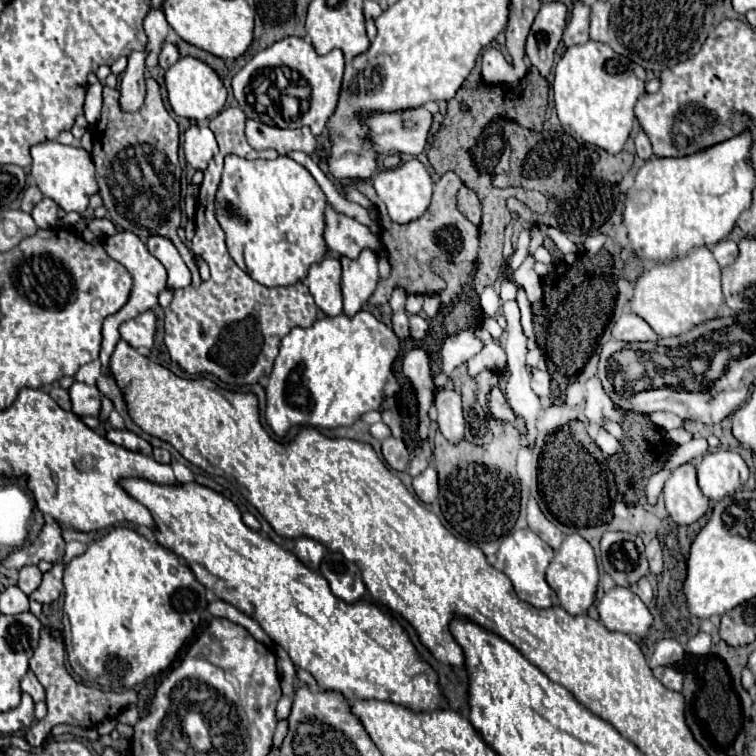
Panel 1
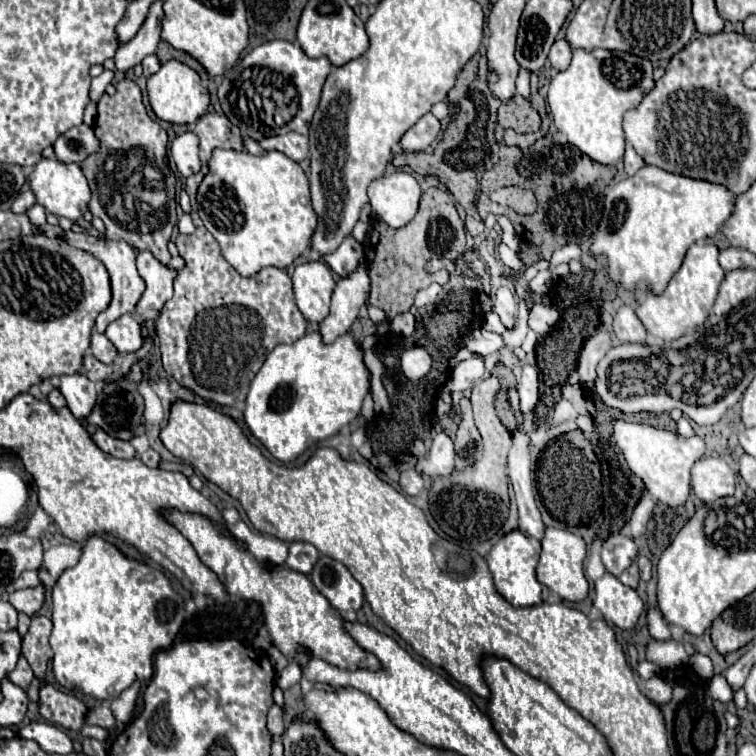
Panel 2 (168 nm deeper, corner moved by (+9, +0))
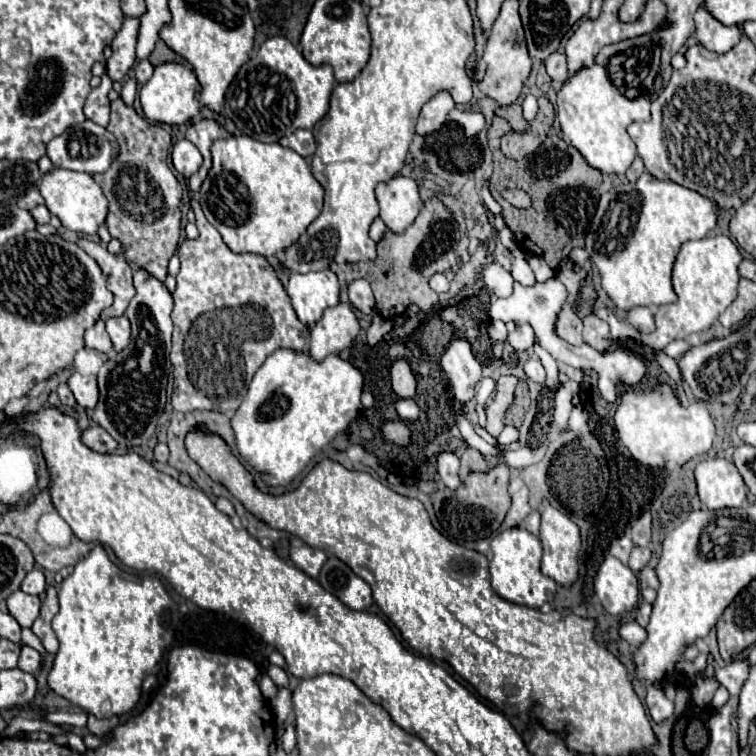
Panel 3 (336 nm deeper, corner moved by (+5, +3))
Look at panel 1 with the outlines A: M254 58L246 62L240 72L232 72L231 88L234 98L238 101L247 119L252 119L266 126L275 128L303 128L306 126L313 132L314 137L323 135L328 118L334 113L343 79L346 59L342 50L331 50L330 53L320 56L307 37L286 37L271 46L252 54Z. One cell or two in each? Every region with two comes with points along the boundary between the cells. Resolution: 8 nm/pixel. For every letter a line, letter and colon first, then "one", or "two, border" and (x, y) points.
A: one

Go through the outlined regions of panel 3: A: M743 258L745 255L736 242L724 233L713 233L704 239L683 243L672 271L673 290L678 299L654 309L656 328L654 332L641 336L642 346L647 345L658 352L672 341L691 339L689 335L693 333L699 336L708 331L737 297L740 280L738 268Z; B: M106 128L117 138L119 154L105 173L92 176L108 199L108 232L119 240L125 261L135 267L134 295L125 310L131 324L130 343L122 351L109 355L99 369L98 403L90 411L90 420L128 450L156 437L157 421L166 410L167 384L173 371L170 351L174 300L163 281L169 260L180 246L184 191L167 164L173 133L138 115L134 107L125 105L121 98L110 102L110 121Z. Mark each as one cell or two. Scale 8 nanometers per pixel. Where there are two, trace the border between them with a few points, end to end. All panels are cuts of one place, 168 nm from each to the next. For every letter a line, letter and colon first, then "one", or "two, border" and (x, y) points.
A: one
B: two, border (135, 268), (142, 268), (162, 282)

